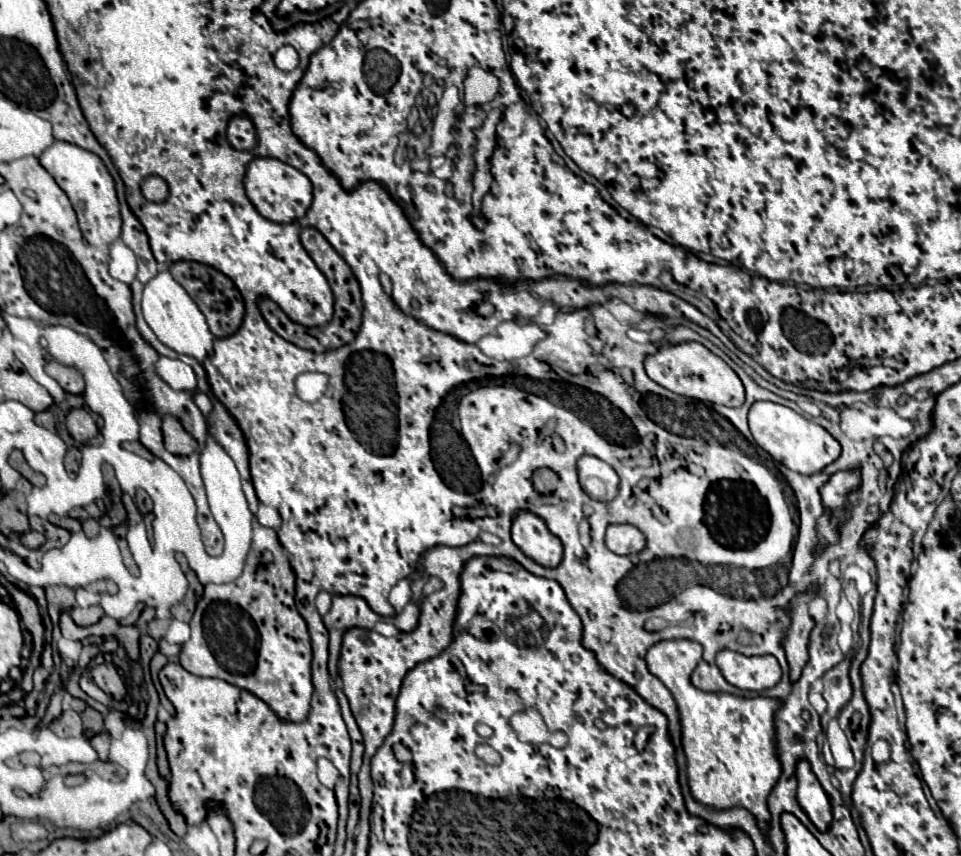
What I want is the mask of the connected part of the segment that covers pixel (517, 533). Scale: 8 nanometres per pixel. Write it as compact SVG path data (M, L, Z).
M520 509L512 521L512 541L542 567L556 567L562 561L562 541L548 531L542 517Z

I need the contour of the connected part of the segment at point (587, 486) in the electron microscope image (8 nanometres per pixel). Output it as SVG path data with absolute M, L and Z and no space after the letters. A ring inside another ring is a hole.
M584 455L578 459L578 475L584 491L598 501L610 501L618 493L616 471L598 457Z

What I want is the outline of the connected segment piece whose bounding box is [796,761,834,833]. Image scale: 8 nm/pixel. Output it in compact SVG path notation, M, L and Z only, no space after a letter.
M800 761L796 765L796 777L798 777L798 793L796 799L804 813L810 817L810 821L816 825L818 831L828 831L832 825L832 805L826 795L826 791L820 787L820 781L810 771L810 765L806 761Z

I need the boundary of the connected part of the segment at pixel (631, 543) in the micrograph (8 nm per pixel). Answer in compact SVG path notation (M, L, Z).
M614 523L606 529L605 544L616 555L632 555L644 549L646 539L638 527L628 523Z

